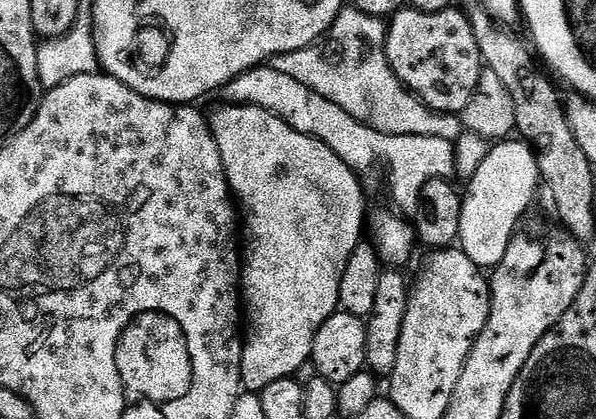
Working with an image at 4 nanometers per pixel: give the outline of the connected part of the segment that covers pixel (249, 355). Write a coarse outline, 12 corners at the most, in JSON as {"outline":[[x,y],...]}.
{"outline":[[259,107],[208,119],[244,224],[242,386],[312,359],[359,176]]}

